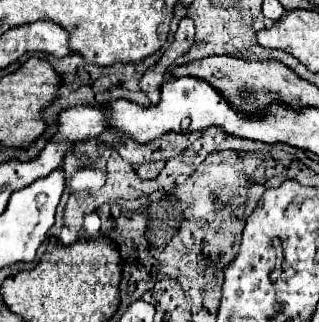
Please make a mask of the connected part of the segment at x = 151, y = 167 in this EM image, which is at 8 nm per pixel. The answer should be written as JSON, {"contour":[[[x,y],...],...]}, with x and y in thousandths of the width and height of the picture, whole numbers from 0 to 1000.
{"contour":[[[495,497],[495,503],[458,503],[458,509],[445,509],[426,534],[433,534],[433,547],[445,553],[445,559],[483,559],[495,540],[502,540],[502,528],[514,522],[514,497]]]}

